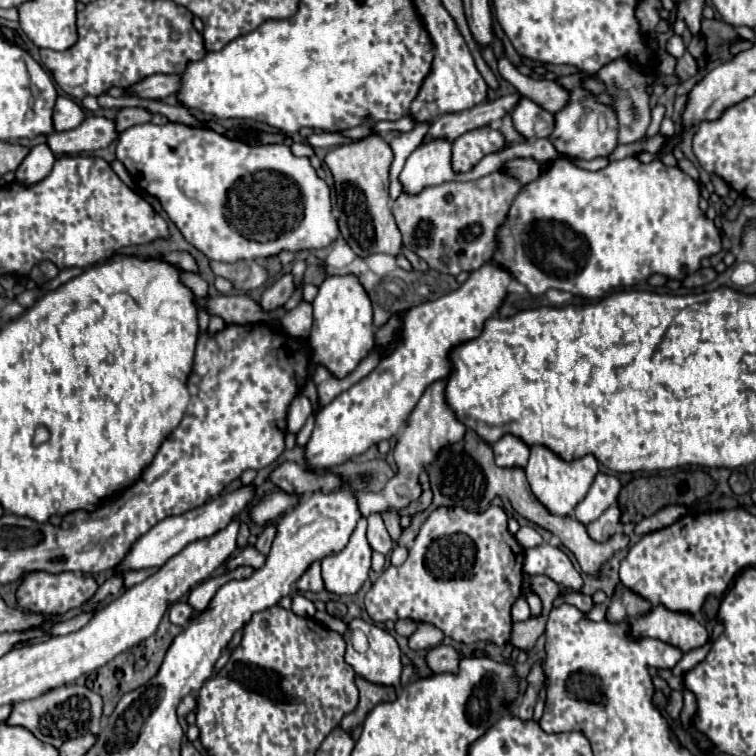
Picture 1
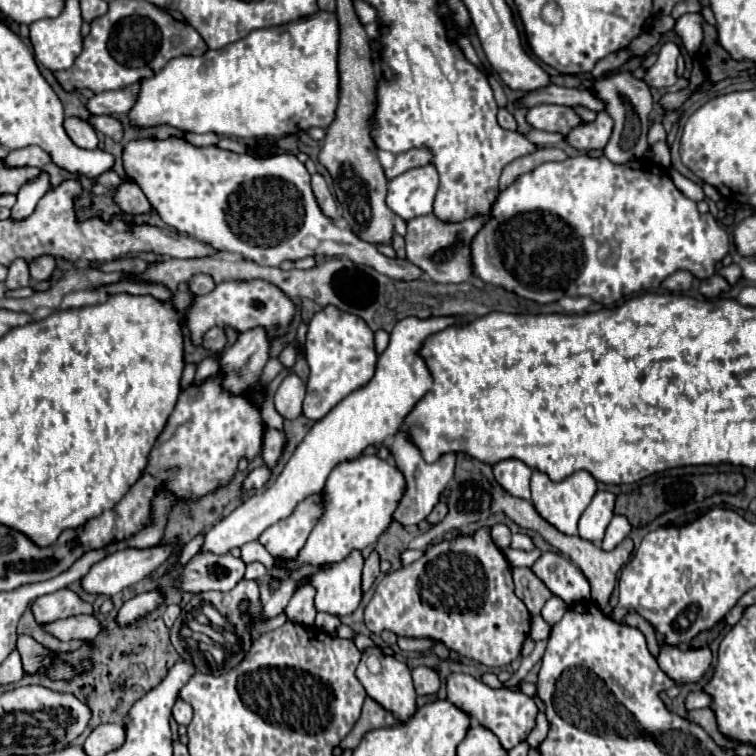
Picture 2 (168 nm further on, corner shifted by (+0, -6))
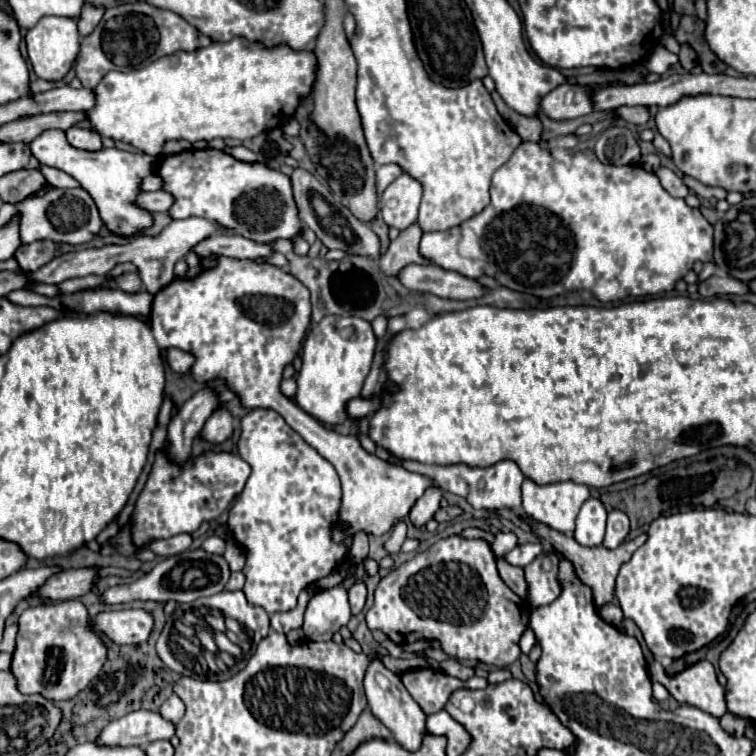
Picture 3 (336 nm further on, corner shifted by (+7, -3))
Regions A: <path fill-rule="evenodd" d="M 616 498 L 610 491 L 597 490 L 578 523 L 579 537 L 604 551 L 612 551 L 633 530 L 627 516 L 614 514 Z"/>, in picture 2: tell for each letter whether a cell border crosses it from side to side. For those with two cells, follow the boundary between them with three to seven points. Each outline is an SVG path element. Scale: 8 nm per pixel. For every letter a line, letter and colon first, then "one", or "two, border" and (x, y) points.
A: two, border (615, 514), (605, 528), (601, 545)

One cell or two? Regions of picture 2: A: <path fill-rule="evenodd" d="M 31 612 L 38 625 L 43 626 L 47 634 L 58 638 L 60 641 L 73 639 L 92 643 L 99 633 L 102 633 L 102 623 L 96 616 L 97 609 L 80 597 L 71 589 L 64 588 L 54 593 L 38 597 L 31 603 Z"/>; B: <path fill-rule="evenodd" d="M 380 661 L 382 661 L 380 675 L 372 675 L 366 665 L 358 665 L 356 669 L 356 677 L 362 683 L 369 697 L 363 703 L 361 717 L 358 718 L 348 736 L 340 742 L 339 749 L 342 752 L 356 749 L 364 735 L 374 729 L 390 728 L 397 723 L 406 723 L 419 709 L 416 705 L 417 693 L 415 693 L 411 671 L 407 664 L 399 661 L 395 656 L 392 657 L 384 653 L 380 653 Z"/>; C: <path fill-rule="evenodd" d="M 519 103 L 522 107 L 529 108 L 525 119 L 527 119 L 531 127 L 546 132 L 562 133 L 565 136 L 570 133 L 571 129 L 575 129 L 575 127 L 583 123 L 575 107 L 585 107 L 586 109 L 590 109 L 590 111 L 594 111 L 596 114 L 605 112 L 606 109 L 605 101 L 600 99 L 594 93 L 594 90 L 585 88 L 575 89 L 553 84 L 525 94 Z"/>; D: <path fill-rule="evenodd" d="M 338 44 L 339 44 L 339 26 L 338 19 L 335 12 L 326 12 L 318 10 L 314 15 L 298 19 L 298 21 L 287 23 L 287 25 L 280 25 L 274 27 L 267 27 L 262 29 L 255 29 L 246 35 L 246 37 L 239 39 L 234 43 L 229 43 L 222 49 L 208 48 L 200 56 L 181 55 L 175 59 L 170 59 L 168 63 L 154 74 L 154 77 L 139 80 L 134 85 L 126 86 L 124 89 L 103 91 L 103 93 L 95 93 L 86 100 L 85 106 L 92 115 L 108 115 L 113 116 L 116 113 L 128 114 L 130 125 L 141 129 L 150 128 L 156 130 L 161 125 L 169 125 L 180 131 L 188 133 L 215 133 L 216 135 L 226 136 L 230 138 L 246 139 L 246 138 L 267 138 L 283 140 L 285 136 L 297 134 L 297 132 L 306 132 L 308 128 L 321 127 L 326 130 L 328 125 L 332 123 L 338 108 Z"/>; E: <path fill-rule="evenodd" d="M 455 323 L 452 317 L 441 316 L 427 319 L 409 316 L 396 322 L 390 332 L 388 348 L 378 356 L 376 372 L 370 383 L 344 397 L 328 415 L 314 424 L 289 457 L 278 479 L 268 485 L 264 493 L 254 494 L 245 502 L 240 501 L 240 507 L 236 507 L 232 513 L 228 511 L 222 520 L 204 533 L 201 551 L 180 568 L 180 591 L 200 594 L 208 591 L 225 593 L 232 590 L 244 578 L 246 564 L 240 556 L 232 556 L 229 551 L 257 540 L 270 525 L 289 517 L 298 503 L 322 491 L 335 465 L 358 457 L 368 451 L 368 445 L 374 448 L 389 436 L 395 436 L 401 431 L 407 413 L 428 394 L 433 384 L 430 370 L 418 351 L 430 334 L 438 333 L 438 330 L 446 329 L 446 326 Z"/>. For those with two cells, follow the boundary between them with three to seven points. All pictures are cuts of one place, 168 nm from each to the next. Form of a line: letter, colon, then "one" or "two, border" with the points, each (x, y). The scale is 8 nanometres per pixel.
A: two, border (95, 613), (74, 614), (50, 621), (43, 626)
B: two, border (369, 697), (388, 710), (399, 722)
C: two, border (529, 108), (546, 102), (564, 104), (574, 108)
D: two, border (139, 82), (137, 96), (127, 113)
E: two, border (201, 551), (206, 550), (218, 554), (228, 552)

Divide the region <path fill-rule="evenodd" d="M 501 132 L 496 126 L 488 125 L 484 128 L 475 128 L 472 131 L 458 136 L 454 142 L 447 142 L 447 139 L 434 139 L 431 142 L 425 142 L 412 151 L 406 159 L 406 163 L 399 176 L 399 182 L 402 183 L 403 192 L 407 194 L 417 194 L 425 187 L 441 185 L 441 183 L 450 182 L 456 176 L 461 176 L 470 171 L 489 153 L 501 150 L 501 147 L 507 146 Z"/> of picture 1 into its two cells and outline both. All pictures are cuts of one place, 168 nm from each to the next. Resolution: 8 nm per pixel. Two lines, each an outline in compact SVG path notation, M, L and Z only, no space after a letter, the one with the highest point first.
M496 126L475 128L452 142L451 167L456 176L461 176L472 170L483 157L507 145Z
M434 139L412 151L399 176L403 192L417 194L425 187L441 185L456 177L451 167L452 142Z

